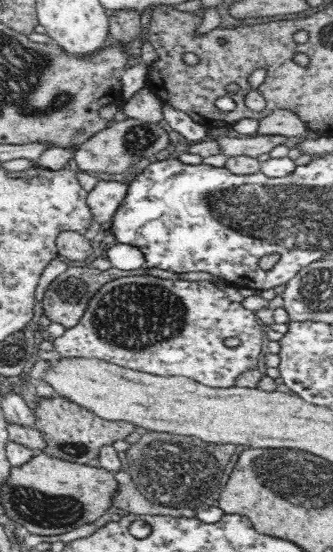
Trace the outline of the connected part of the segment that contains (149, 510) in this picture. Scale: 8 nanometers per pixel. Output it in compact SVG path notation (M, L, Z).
M116 471L115 479L119 484L119 490L114 497L114 506L124 509L137 516L164 515L170 517L194 518L194 510L190 508L174 508L158 503L152 503L145 499L136 489L130 475L126 471Z

